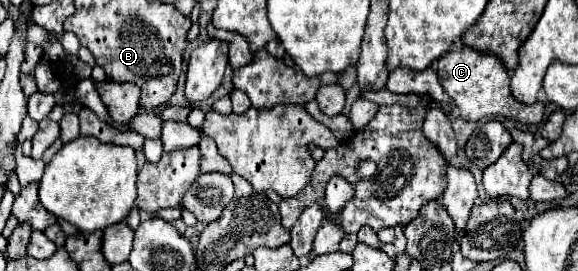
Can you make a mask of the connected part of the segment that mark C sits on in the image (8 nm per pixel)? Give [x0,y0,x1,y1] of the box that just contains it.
[439,47,543,125]

